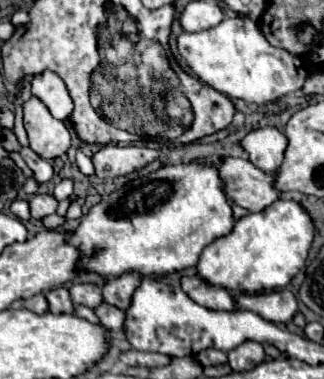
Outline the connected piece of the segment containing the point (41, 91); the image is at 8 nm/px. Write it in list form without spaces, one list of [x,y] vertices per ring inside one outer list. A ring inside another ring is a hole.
[[[44,71],[32,79],[32,95],[36,95],[56,119],[68,121],[74,111],[74,101],[66,89],[66,83],[54,73]]]

